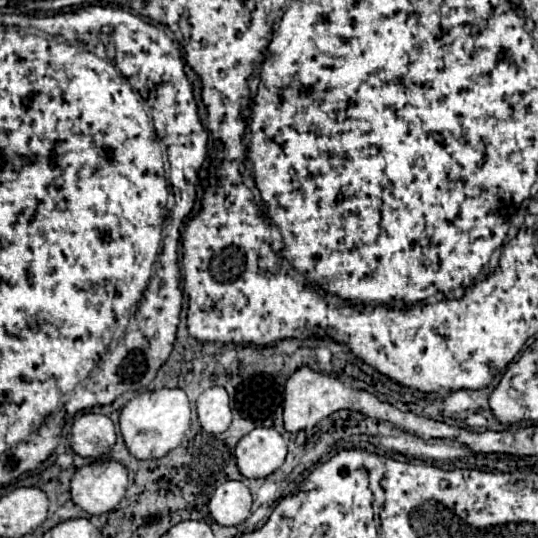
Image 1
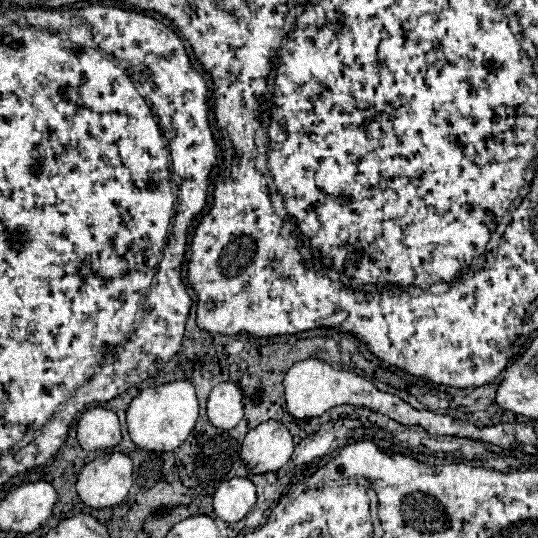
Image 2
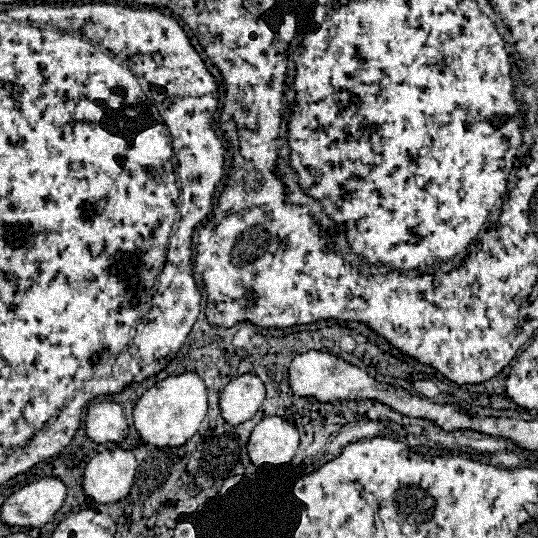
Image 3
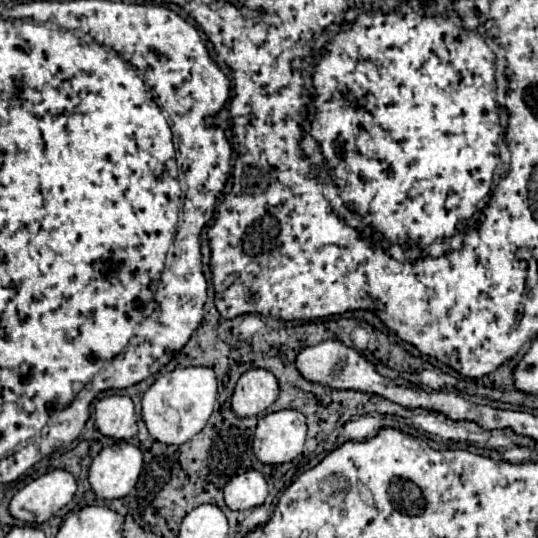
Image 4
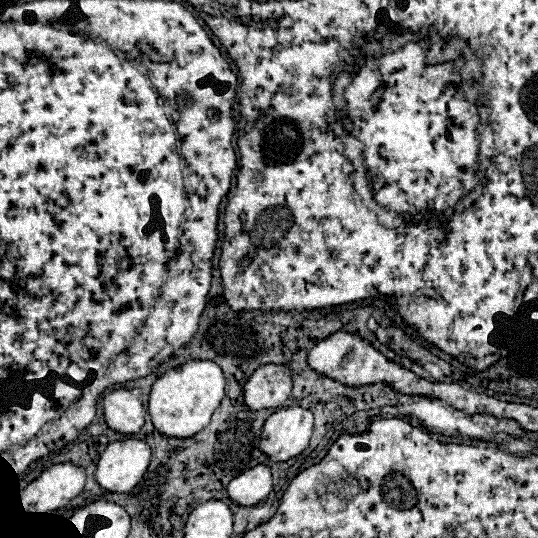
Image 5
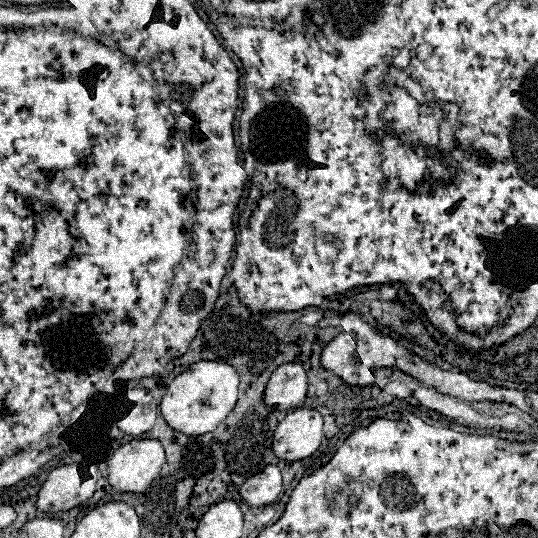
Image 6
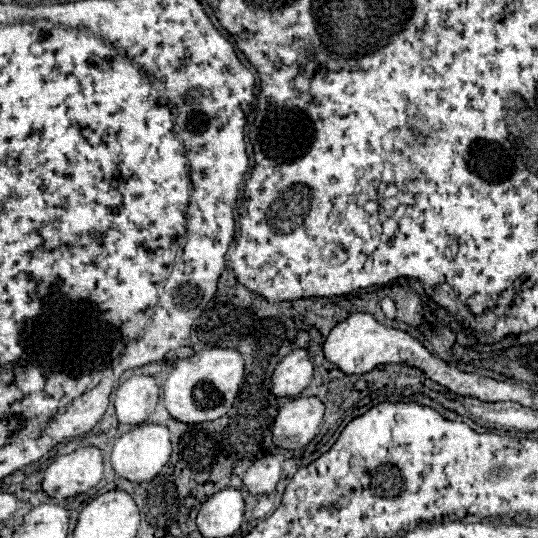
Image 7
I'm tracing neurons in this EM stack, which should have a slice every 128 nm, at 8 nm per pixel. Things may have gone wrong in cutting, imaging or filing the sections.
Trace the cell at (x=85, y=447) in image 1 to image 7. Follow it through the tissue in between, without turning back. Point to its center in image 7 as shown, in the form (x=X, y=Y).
(x=136, y=399)

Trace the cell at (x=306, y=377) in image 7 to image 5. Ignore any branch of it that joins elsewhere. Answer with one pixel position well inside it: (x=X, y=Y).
(x=269, y=388)

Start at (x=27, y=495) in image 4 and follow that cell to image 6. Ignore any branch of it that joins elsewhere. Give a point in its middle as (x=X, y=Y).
(x=68, y=486)

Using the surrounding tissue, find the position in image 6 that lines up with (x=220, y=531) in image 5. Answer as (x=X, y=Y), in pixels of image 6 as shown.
(x=225, y=537)

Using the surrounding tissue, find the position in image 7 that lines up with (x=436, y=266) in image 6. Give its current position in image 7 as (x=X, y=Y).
(x=441, y=272)

